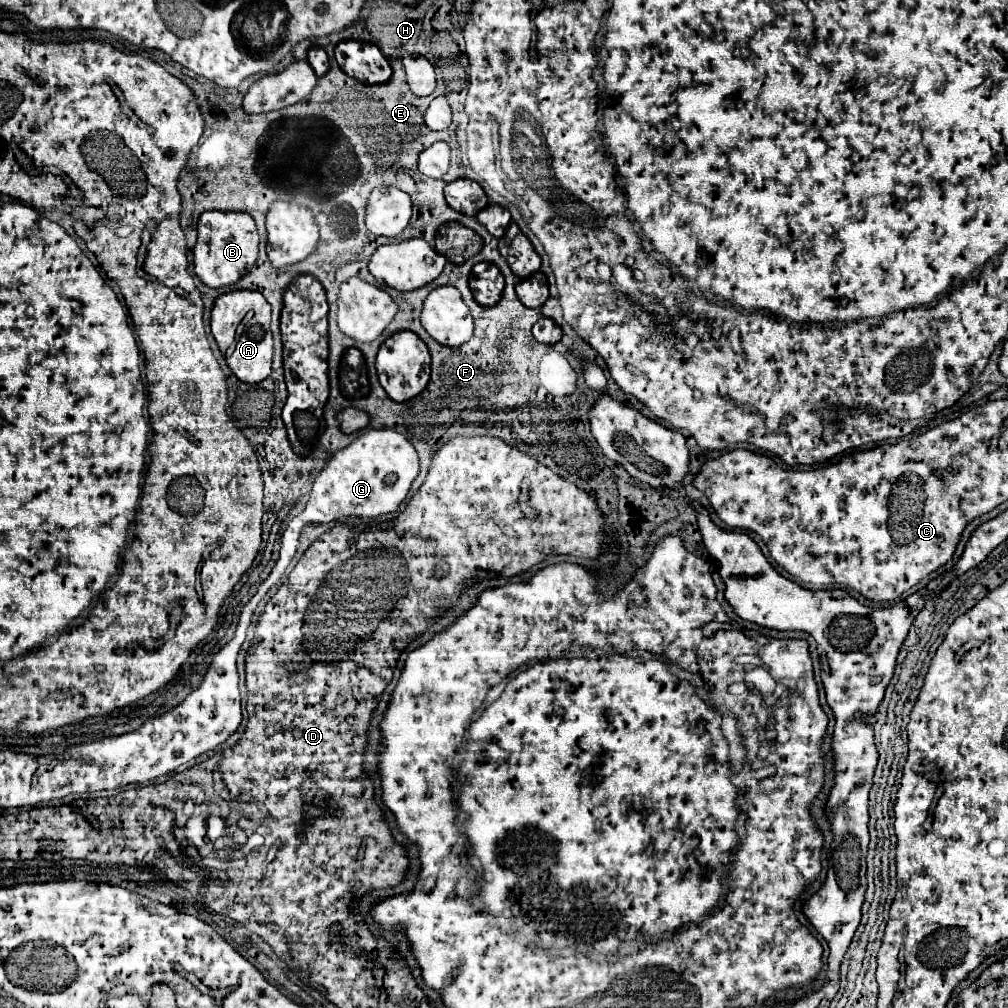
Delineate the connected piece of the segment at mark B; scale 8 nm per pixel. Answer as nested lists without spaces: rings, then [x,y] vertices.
[[[204,211],[198,219],[198,239],[194,245],[194,271],[208,287],[236,283],[258,259],[258,229],[248,213]]]

